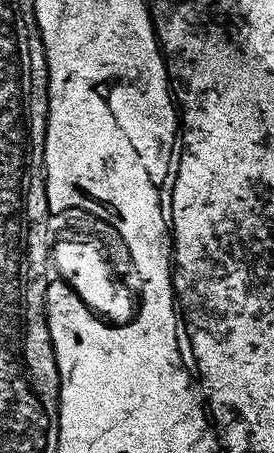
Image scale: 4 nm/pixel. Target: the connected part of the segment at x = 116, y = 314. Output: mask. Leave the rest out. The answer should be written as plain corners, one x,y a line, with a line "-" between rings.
102,224
100,228
89,228
83,232
71,230
66,236
66,241
62,244
62,249
59,252
57,249
56,264
58,260
59,274
70,283
67,289
69,297
75,299
76,304
80,305
87,312
87,315
90,315
91,319
119,329
121,327
134,327
134,324
142,321
142,298
146,294
148,277
141,273
140,288
136,288
130,282
126,282
126,278
114,268
112,254
110,254
110,238
114,238
114,232
116,232
116,228
110,224

